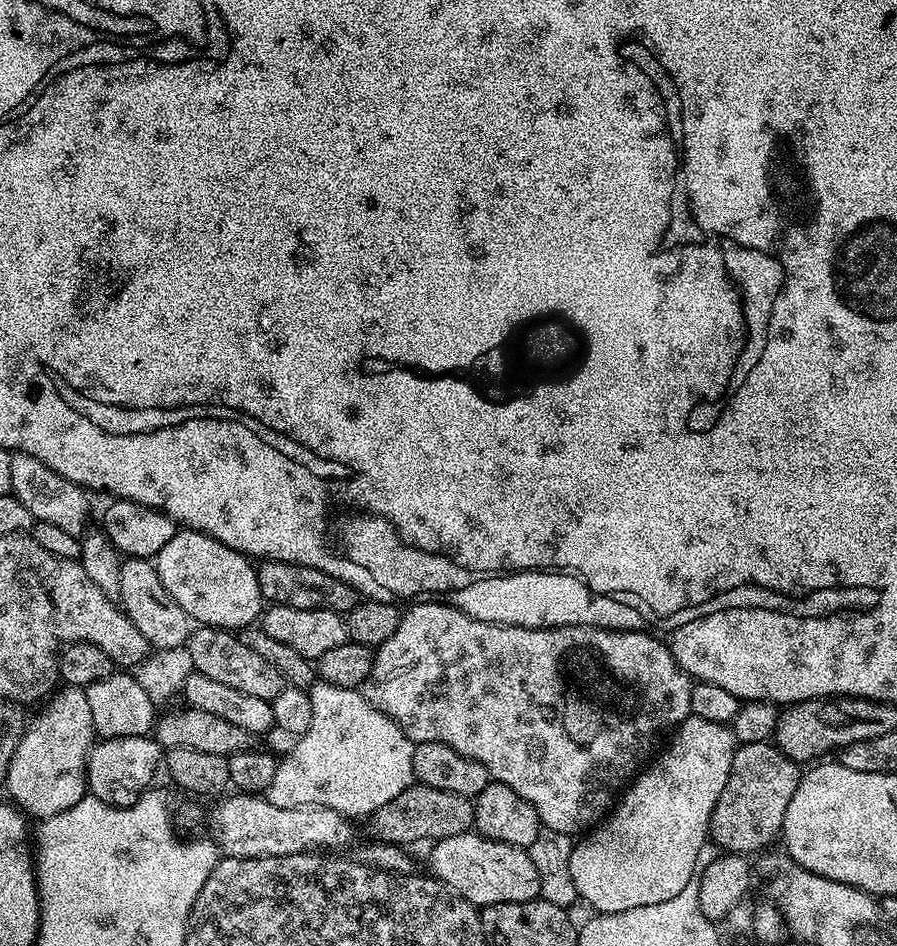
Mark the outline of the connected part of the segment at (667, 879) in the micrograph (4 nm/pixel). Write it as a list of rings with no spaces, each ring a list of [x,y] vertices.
[[[690,714],[674,729],[667,744],[668,749],[661,751],[623,789],[607,819],[580,838],[585,840],[572,844],[570,878],[574,878],[577,897],[597,913],[634,910],[666,902],[666,898],[674,898],[697,875],[698,854],[709,839],[708,823],[722,794],[722,786],[730,778],[730,766],[738,747],[736,736],[727,724],[706,722],[706,718]]]

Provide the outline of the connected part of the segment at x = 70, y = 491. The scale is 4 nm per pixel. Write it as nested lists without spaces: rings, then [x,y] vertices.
[[[18,452],[13,455],[12,465],[10,466],[10,480],[12,482],[11,493],[22,502],[35,521],[53,523],[54,526],[62,526],[62,530],[67,530],[70,534],[83,537],[89,527],[89,493],[79,484],[74,484],[68,479],[62,478],[62,474],[50,470],[50,466],[38,462],[38,458],[34,458],[25,452]]]

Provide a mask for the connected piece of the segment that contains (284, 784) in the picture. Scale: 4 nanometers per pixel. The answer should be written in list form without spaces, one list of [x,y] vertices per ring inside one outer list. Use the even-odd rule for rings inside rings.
[[[316,682],[311,685],[310,695],[314,722],[293,743],[292,753],[277,763],[266,799],[283,808],[320,804],[349,818],[371,817],[414,782],[416,745],[398,724],[364,697],[363,691]]]

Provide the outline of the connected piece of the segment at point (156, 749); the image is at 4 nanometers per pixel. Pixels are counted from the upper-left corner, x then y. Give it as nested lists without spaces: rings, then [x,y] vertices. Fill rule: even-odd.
[[[151,735],[97,741],[86,761],[87,789],[91,795],[116,808],[129,808],[147,791],[156,770],[161,767],[164,750]]]

